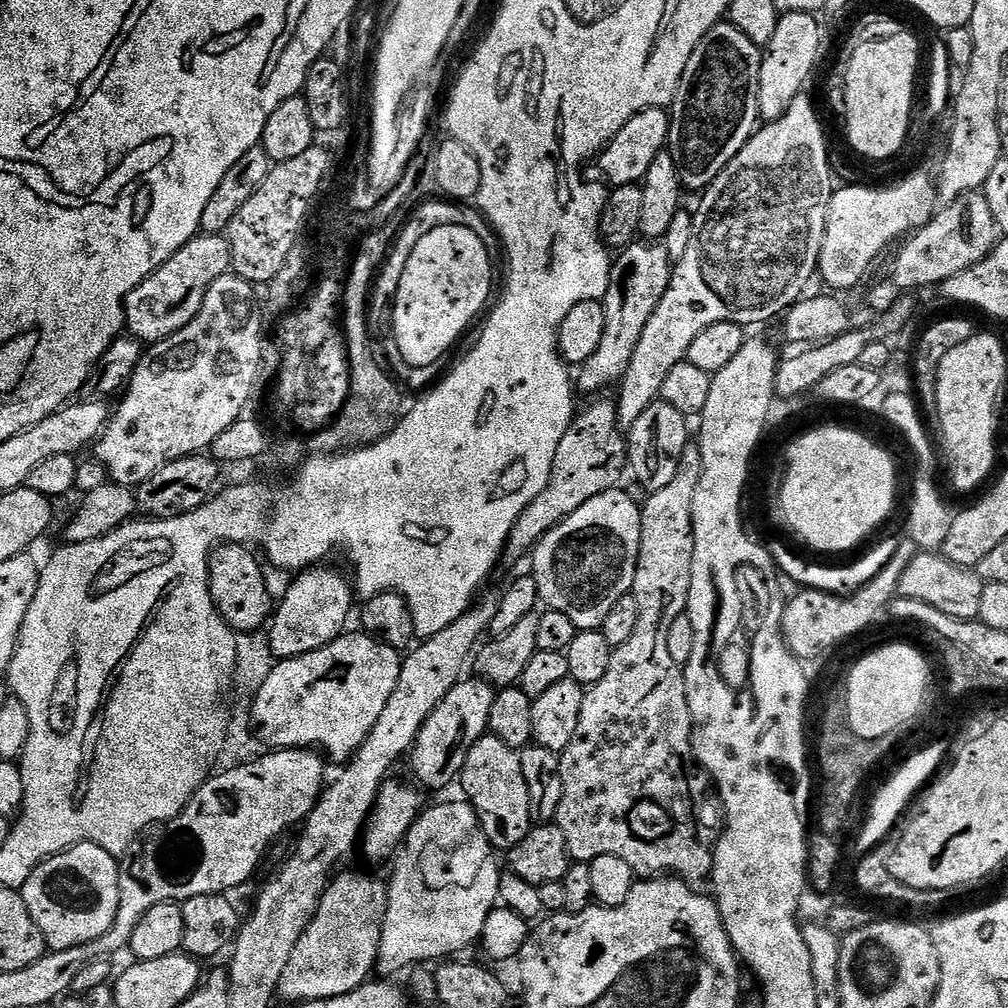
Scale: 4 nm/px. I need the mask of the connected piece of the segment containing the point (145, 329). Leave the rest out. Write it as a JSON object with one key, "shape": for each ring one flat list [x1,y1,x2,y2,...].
{"shape":[[197,234,192,237,192,239,187,240,185,244,183,244,175,254,167,260,165,264,161,264,159,268,153,270,147,278,142,281,138,285,137,288,132,291,127,298,124,300,124,318,123,318,123,323,126,325,126,332,128,328,127,335,129,337,135,338,141,342,155,342,158,340,165,340,166,337,168,336,173,336,175,332,178,330,182,330,184,327,187,326,191,320,193,320,194,317,198,314,198,310,202,307,204,304,204,295,206,294,206,290,208,289,209,284,212,283,213,279,217,276,223,276,225,273,229,271,230,264,230,253,228,251,228,246,225,240,225,237,220,234,212,234,212,235,204,235,204,234]]}

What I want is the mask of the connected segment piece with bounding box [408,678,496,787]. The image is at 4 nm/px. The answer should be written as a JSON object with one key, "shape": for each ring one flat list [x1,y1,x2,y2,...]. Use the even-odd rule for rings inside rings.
{"shape":[[481,678,474,680,473,684,459,682,453,686,431,715,427,717,408,756,410,768,419,785,423,787,432,786,443,778,450,749,459,742,462,734,468,739,468,742,475,742,488,732,490,706,494,706,496,692,493,685,488,683,487,680]]}

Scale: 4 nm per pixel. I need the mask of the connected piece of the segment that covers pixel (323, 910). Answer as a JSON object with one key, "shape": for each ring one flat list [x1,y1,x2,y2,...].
{"shape":[[352,872,324,888,304,932,290,954,276,986,284,1000,329,1000,361,988,374,972,380,946,380,925,386,899,383,879]]}

